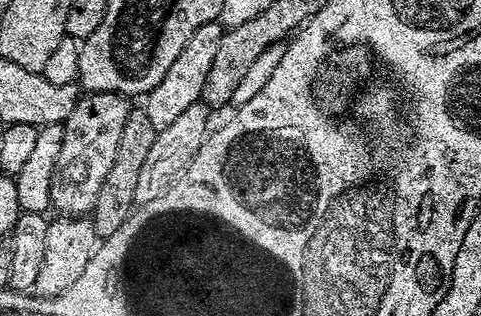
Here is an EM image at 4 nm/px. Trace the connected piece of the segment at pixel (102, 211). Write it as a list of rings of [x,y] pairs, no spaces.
[[[131,108],[128,119],[124,119],[124,132],[120,134],[120,147],[116,147],[116,159],[108,171],[108,179],[104,179],[104,184],[100,187],[100,195],[96,195],[92,222],[98,239],[113,235],[134,212],[136,182],[144,167],[144,159],[148,159],[148,150],[152,143],[156,143],[158,131],[159,129],[152,127],[152,122],[148,120],[145,108]]]

